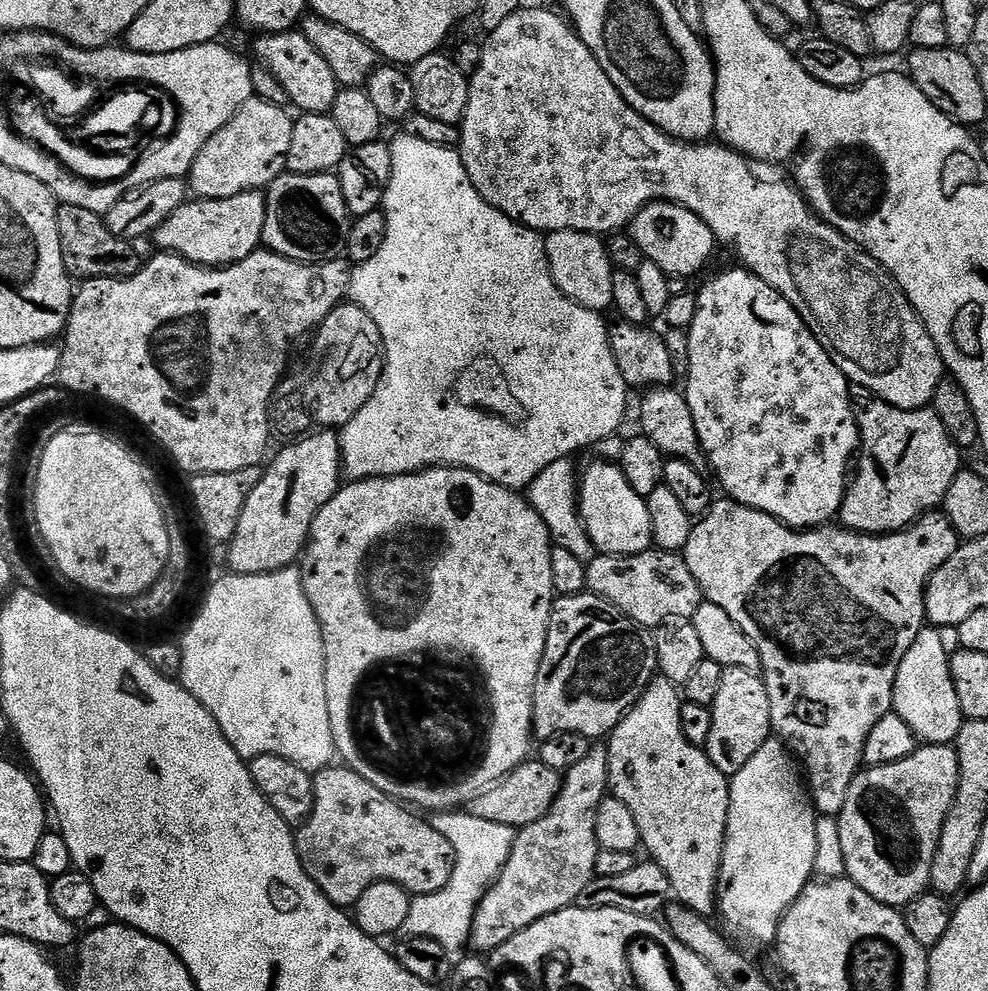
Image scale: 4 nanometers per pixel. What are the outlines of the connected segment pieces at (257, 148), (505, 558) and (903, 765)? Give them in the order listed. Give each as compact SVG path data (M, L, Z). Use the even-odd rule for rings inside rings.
M253 94L242 110L238 110L238 114L234 114L234 118L198 150L198 158L194 158L194 166L186 177L191 195L201 200L234 198L234 194L267 189L284 175L288 167L290 138L294 135L294 120L288 117L287 111L287 107L271 104Z
M426 468L423 472L411 472L405 476L379 476L373 480L354 480L345 483L341 487L340 491L337 492L334 498L330 498L330 502L326 502L326 506L322 506L320 513L314 518L312 523L312 534L308 537L308 543L306 545L306 551L302 556L302 575L304 577L304 589L306 590L306 598L310 598L310 606L314 610L314 614L318 618L320 623L320 629L322 630L322 642L324 643L324 665L326 666L326 710L330 710L330 730L334 734L334 742L336 743L336 751L338 753L339 759L343 761L347 767L355 770L360 776L366 778L366 782L371 784L377 784L382 790L382 794L386 794L391 798L391 800L398 800L401 804L405 806L411 806L413 809L419 810L424 814L435 814L437 812L450 812L453 810L463 809L465 806L471 805L474 798L478 798L482 793L484 793L487 788L492 788L498 781L500 781L504 776L509 776L510 773L514 771L517 766L524 763L525 760L529 759L531 750L534 748L534 733L532 730L532 695L536 689L536 679L538 678L538 670L540 669L540 663L542 662L542 654L544 653L544 647L546 646L546 634L548 633L548 627L550 626L550 614L552 613L552 602L554 599L554 574L550 570L550 554L553 549L553 541L551 532L548 529L546 522L539 516L538 512L532 508L532 505L519 491L513 490L511 488L503 488L500 484L495 484L490 482L486 478L482 478L478 473L471 472L468 468ZM428 652L461 652L464 656L469 656L474 663L480 667L480 672L484 675L484 684L488 687L487 699L490 701L490 727L488 728L488 739L486 741L486 747L484 750L483 757L479 764L475 768L471 769L461 779L459 782L449 783L447 786L429 786L424 782L398 782L397 777L391 774L380 774L380 777L376 777L375 771L370 771L370 764L367 759L360 760L360 748L356 745L356 736L352 733L352 699L356 696L356 688L361 687L362 681L367 677L368 673L372 671L373 668L381 665L387 664L389 662L395 662L397 660L402 660L405 658L416 658L421 654L432 654Z
M924 744L917 747L914 754L898 762L890 762L877 768L865 767L857 772L846 794L846 806L842 806L838 817L847 879L866 890L870 898L897 910L903 909L909 902L929 891L934 854L938 850L946 814L950 814L950 806L958 790L959 777L958 754L952 744Z

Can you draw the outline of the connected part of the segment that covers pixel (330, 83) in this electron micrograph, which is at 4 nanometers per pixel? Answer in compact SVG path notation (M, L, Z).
M293 30L291 32L278 32L275 34L264 34L259 37L256 44L256 56L261 65L267 67L268 71L278 78L282 90L286 90L291 107L301 108L301 113L322 112L331 113L334 106L334 98L338 91L338 85L334 78L334 70L326 66L322 54L306 42L303 31Z

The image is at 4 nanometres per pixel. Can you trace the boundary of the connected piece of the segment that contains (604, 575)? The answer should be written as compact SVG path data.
M649 550L637 556L597 554L592 561L587 563L587 566L587 591L593 596L601 596L606 602L622 610L622 614L626 614L642 628L655 630L674 616L687 620L696 613L700 604L705 603L704 592L698 586L698 582L694 582L694 574L690 574L690 566L686 566L683 555L675 552Z

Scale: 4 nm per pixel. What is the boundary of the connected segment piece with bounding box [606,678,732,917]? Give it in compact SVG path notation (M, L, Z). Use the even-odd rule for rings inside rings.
M657 678L650 682L650 686L642 694L642 698L638 698L636 705L624 715L622 722L618 722L618 726L612 731L612 735L607 737L608 787L611 795L625 804L630 810L630 814L634 814L634 822L638 822L638 834L640 835L643 851L648 851L647 859L651 863L662 866L662 874L666 874L666 878L670 878L670 886L672 887L675 903L684 904L700 916L711 917L718 908L720 867L724 861L724 840L728 836L728 811L732 801L730 798L730 780L729 777L722 774L722 770L718 770L718 766L714 766L714 762L710 762L705 749L695 748L690 742L686 742L686 734L682 734L681 703L682 692L677 685L671 684L670 681L663 678Z

